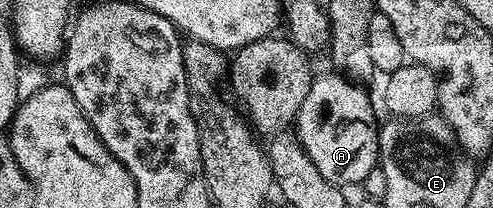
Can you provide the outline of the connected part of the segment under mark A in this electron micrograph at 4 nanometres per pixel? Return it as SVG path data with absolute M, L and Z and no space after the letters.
M341 74L332 75L318 75L311 90L307 90L307 98L303 98L303 106L299 106L295 121L297 141L327 182L338 186L360 185L379 164L379 119L373 113L373 104L360 83Z

